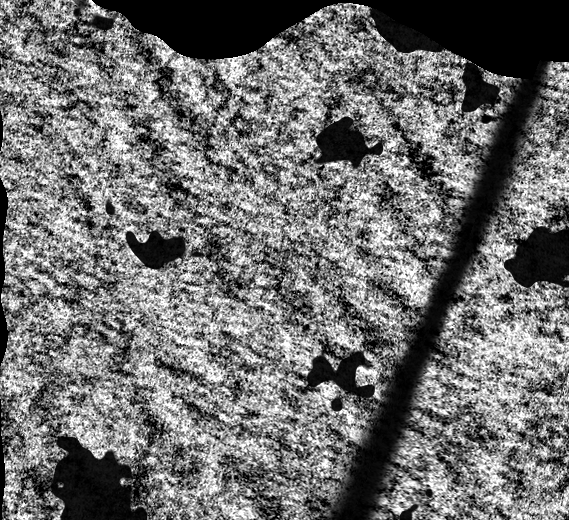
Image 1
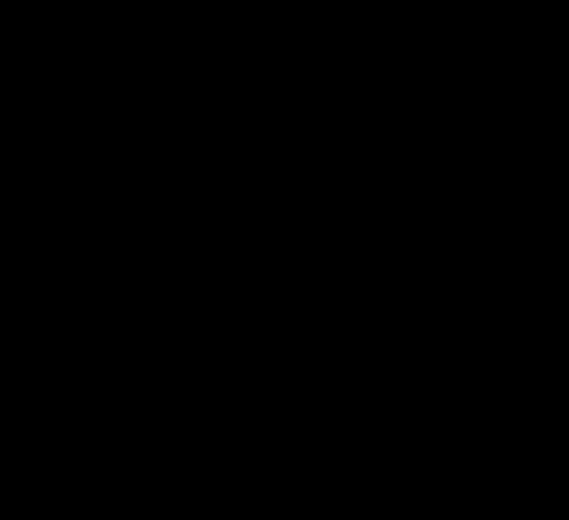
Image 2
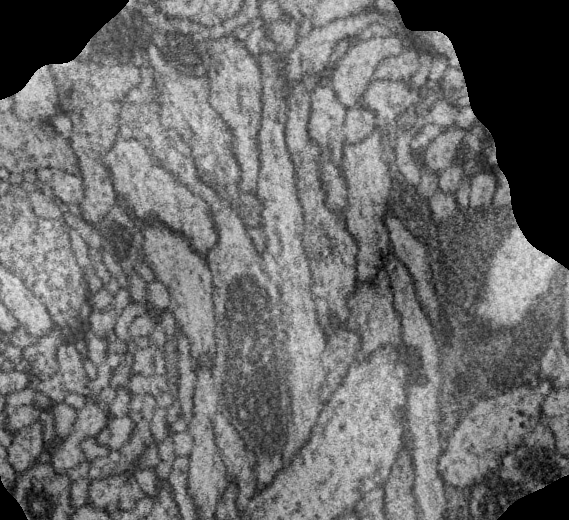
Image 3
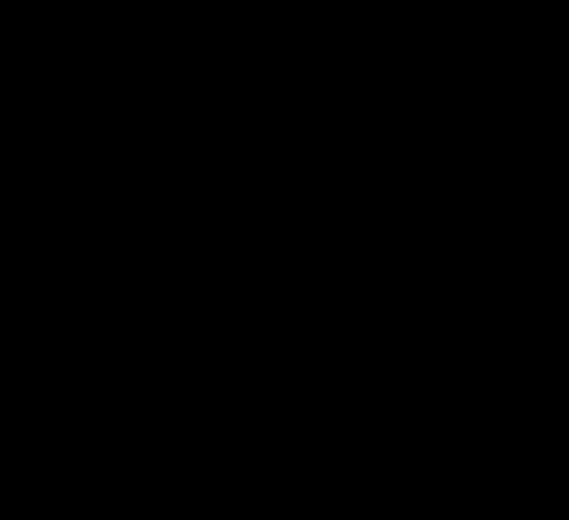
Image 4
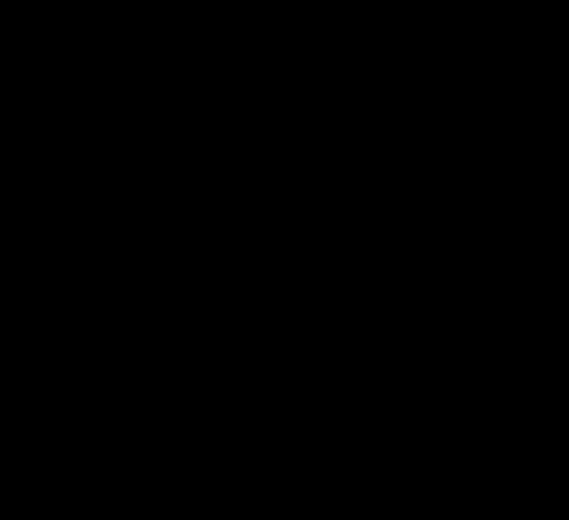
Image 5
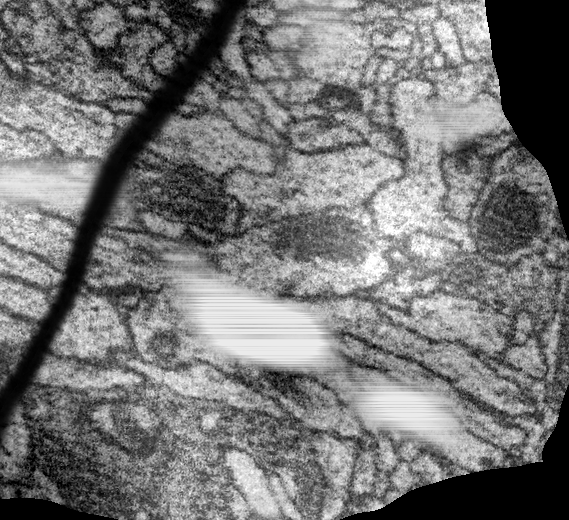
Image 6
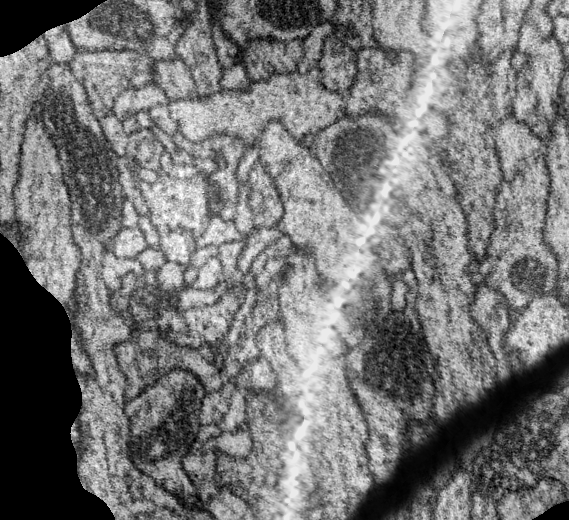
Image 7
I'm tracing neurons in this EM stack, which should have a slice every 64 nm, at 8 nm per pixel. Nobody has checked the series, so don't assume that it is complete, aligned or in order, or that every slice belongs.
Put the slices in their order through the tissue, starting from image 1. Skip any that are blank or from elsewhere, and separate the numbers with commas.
1, 3, 6, 7

